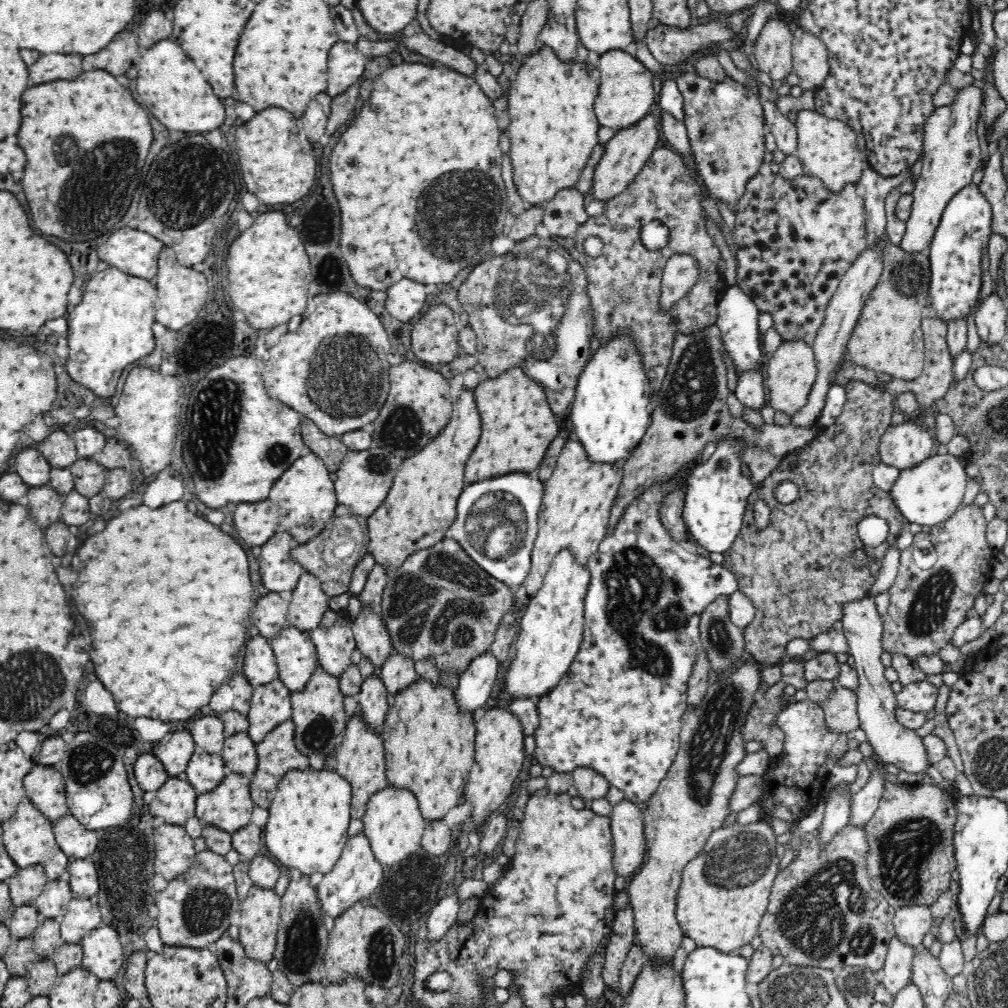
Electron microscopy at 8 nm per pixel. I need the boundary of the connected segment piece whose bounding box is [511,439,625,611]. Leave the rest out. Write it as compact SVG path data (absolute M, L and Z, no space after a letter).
M580 439L565 442L550 478L543 482L544 496L542 511L538 518L538 536L533 544L530 574L526 576L526 580L522 584L511 587L514 604L519 606L519 610L524 611L524 608L529 604L529 600L542 586L545 574L548 572L553 558L558 552L562 549L570 549L576 555L576 561L580 565L586 565L589 556L598 550L601 540L608 533L611 508L613 507L614 500L616 500L618 488L622 484L622 476L624 476L624 463L624 461L594 463L588 459L588 455L586 455L584 445L582 445Z

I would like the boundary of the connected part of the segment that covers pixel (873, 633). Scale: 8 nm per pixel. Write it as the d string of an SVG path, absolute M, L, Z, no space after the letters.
M869 595L862 600L854 600L844 604L842 625L845 638L847 639L850 653L856 661L856 670L860 685L857 689L857 713L859 727L864 730L873 748L874 754L884 763L896 765L900 771L918 774L926 773L932 765L928 759L926 747L922 737L916 731L906 728L897 721L897 699L891 690L891 684L884 676L885 667L882 665L881 656L883 645L883 619L879 616L875 605L875 597Z

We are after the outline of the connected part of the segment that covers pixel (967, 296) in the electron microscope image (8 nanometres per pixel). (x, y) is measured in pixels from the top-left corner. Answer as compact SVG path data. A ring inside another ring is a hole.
M976 184L954 195L942 214L940 224L927 251L930 263L930 306L947 325L956 318L968 318L974 306L982 304L982 254L992 234L993 209Z

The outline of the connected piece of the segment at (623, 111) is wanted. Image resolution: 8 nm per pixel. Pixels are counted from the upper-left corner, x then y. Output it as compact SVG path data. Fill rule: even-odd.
M622 50L605 52L600 57L598 94L594 100L594 113L601 126L608 126L616 132L641 121L652 110L654 104L653 74L638 58Z

